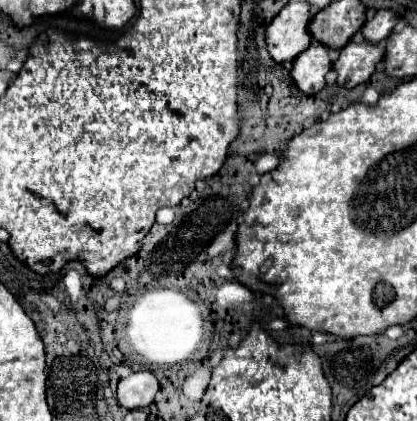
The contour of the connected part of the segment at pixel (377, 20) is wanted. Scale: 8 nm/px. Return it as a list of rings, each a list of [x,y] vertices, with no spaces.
[[[380,9],[380,11],[376,13],[376,17],[370,19],[370,21],[362,27],[362,35],[364,35],[364,39],[370,41],[370,43],[380,43],[382,39],[386,39],[386,37],[392,33],[392,29],[396,27],[398,21],[400,21],[400,17],[398,17],[394,11],[390,11],[390,9]]]

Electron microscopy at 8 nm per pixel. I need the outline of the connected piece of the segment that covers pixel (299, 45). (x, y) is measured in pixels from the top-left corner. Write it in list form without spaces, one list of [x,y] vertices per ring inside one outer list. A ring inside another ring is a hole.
[[[292,1],[274,17],[266,29],[266,41],[272,59],[284,63],[306,51],[306,47],[312,43],[312,35],[308,31],[310,19],[312,5],[308,1]]]

